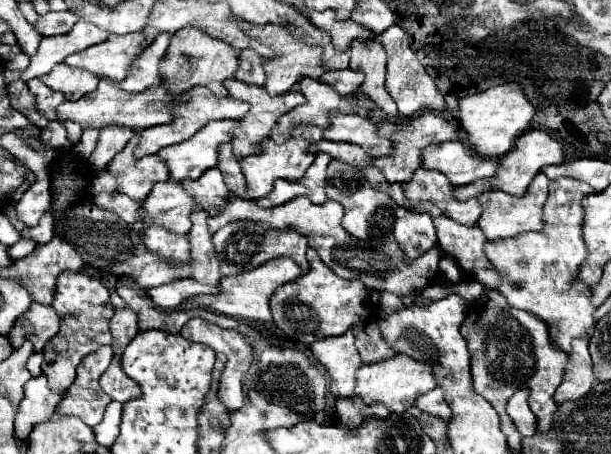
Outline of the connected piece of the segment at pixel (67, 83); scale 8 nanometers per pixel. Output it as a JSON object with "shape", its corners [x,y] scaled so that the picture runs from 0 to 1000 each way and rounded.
{"shape":[[[95,139],[82,161],[69,165],[65,178],[72,187],[82,187],[82,196],[108,209],[108,218],[131,218],[141,205],[151,205],[160,192],[164,174],[137,152],[121,152],[105,139]]]}

